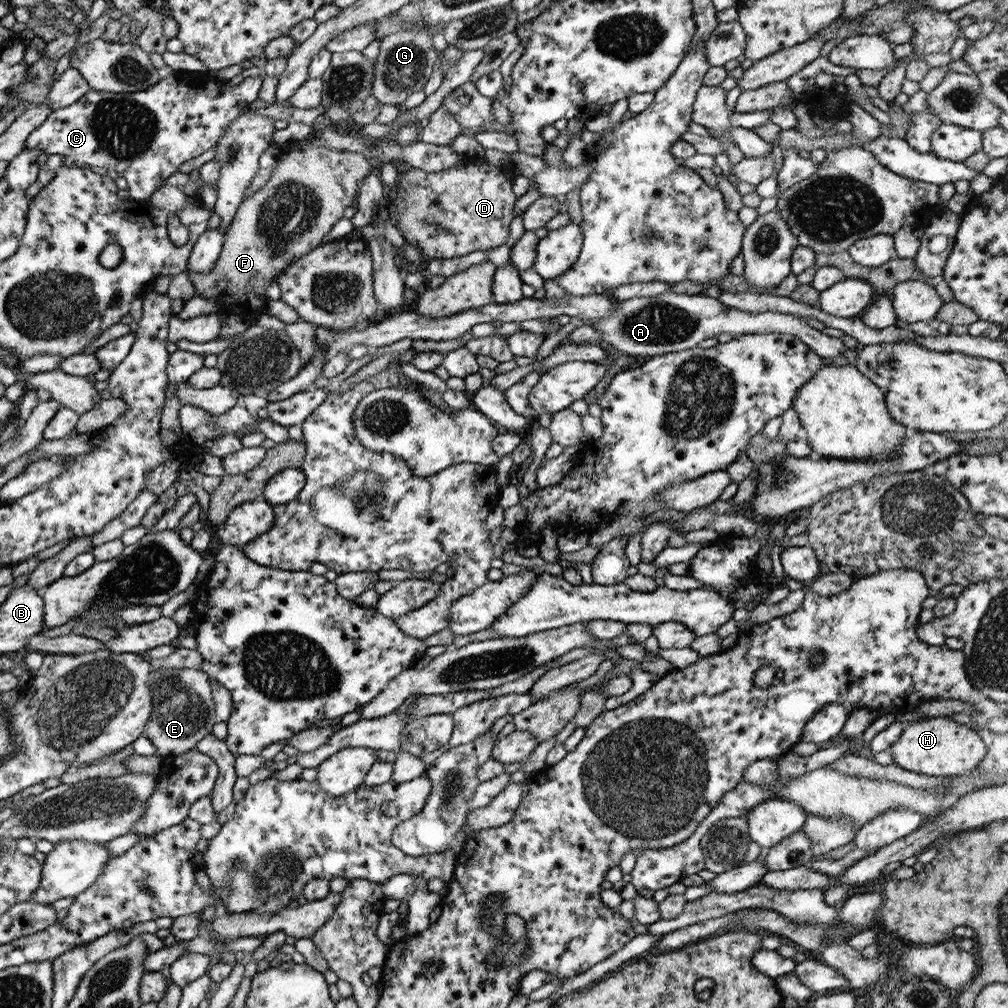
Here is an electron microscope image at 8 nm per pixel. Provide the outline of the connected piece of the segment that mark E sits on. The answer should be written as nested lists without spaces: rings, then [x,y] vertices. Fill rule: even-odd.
[[[150,667],[151,672],[148,676],[147,684],[150,688],[152,711],[144,726],[142,734],[148,738],[156,748],[156,754],[183,754],[194,748],[195,743],[201,740],[205,733],[209,733],[215,723],[214,702],[211,696],[212,690],[208,683],[208,676],[197,668],[166,668]]]

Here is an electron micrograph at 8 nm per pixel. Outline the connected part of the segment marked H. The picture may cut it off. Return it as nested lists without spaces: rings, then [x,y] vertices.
[[[929,717],[909,723],[888,748],[893,764],[925,776],[959,776],[975,770],[986,755],[986,746],[972,729],[945,717]]]

